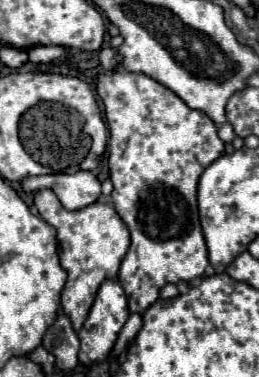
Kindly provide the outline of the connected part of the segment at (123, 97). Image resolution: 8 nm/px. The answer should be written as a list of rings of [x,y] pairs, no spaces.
[[[115,71],[113,75],[101,75],[99,77],[99,85],[97,85],[97,91],[99,91],[99,97],[103,99],[103,105],[105,105],[105,117],[107,117],[107,125],[109,125],[109,173],[111,173],[111,181],[113,181],[113,203],[115,203],[115,209],[119,213],[119,217],[123,219],[123,223],[129,227],[129,233],[131,233],[131,247],[121,263],[121,269],[119,269],[119,283],[123,285],[125,289],[125,295],[127,295],[127,301],[129,301],[129,309],[131,313],[139,313],[143,315],[157,299],[159,299],[159,289],[165,287],[167,283],[179,283],[179,281],[193,281],[197,277],[201,277],[209,265],[209,259],[207,259],[207,245],[205,245],[205,239],[203,239],[203,231],[201,231],[201,225],[199,225],[199,211],[197,211],[197,183],[199,183],[199,177],[201,173],[207,169],[209,163],[213,163],[215,159],[219,159],[223,155],[223,141],[219,139],[217,135],[217,127],[215,123],[203,113],[203,111],[195,111],[191,107],[187,107],[173,91],[169,91],[165,85],[157,83],[155,79],[143,75],[143,73],[127,73],[127,71]]]

